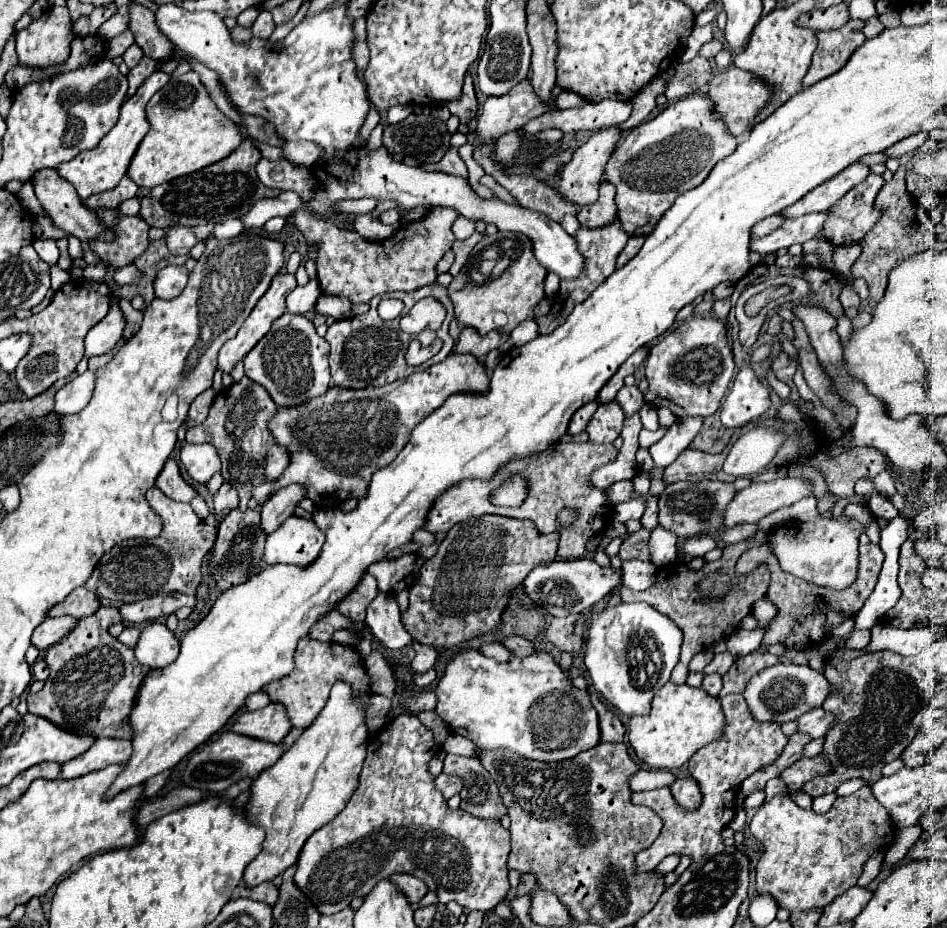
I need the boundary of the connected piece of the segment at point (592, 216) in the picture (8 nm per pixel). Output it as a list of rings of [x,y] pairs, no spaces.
[[[610,182],[600,184],[600,198],[596,204],[582,206],[578,212],[578,222],[586,228],[602,228],[616,220],[618,208],[614,204],[614,186]]]

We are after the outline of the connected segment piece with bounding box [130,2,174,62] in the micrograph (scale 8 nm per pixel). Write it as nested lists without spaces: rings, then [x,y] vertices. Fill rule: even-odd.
[[[136,2],[130,6],[130,30],[134,32],[136,44],[144,50],[144,56],[158,62],[168,62],[174,58],[170,40],[166,40],[166,36],[162,36],[154,24],[154,12]]]

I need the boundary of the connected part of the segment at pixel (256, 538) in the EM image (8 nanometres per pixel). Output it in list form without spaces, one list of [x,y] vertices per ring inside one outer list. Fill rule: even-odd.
[[[232,510],[226,520],[218,526],[218,540],[214,544],[214,550],[210,554],[210,572],[218,580],[218,590],[228,590],[236,584],[242,584],[244,570],[250,564],[260,564],[264,554],[264,542],[266,534],[260,530],[260,512],[256,510]]]

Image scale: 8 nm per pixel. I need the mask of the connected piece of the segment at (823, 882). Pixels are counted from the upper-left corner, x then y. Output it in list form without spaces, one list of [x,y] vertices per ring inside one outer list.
[[[862,786],[854,794],[838,796],[832,810],[820,816],[802,810],[788,794],[776,794],[758,808],[750,832],[764,844],[764,856],[756,866],[758,894],[768,894],[780,908],[796,912],[824,908],[856,886],[866,860],[886,848],[886,833],[887,848],[892,844],[894,822],[872,796],[870,786]]]

